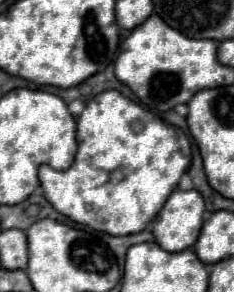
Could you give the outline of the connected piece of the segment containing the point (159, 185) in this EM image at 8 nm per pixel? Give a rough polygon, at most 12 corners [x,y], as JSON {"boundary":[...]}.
{"boundary":[[119,91],[77,119],[39,167],[71,221],[143,231],[191,163],[181,129]]}

